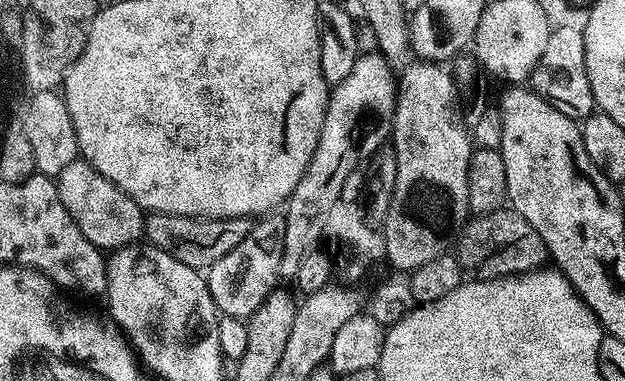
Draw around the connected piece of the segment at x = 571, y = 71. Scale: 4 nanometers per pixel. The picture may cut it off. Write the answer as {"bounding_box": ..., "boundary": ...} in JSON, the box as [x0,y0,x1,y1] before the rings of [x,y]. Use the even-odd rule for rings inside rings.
{"bounding_box":[530,26,596,120],"boundary":[[[560,26],[549,33],[540,62],[532,69],[530,86],[545,102],[551,102],[552,106],[558,108],[558,112],[562,112],[567,118],[583,120],[593,113],[596,98],[592,95],[588,79],[583,29]]]}

